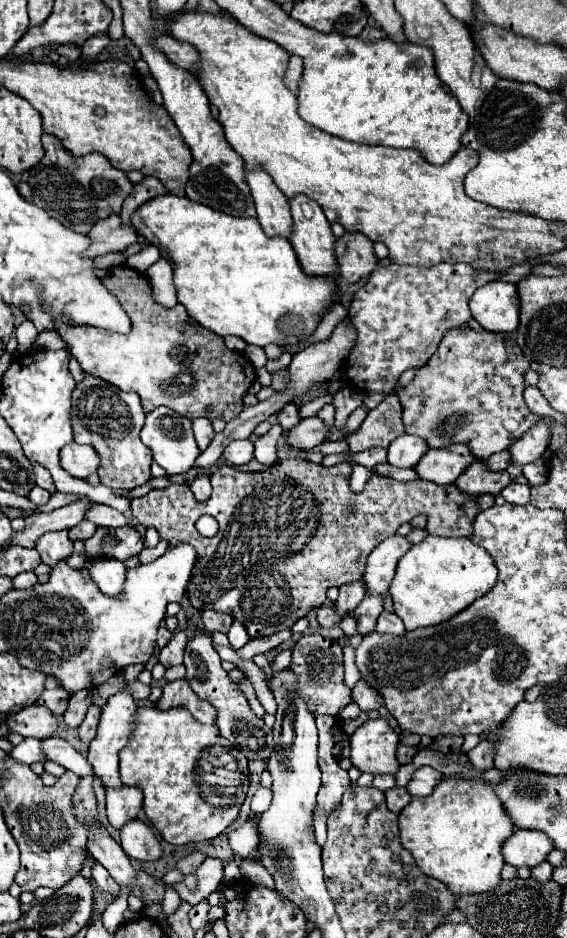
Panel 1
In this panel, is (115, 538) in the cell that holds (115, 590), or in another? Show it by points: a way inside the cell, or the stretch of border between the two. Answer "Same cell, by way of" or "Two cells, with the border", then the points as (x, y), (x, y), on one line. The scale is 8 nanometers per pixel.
Two cells, with the border (87, 563), (109, 559), (116, 559), (117, 561), (123, 562)

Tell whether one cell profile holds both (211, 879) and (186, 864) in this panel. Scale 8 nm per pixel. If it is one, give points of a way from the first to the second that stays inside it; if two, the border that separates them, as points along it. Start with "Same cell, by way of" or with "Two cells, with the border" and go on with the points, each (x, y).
Two cells, with the border (186, 876), (190, 875), (191, 873), (194, 873), (203, 864), (203, 861), (207, 857)

